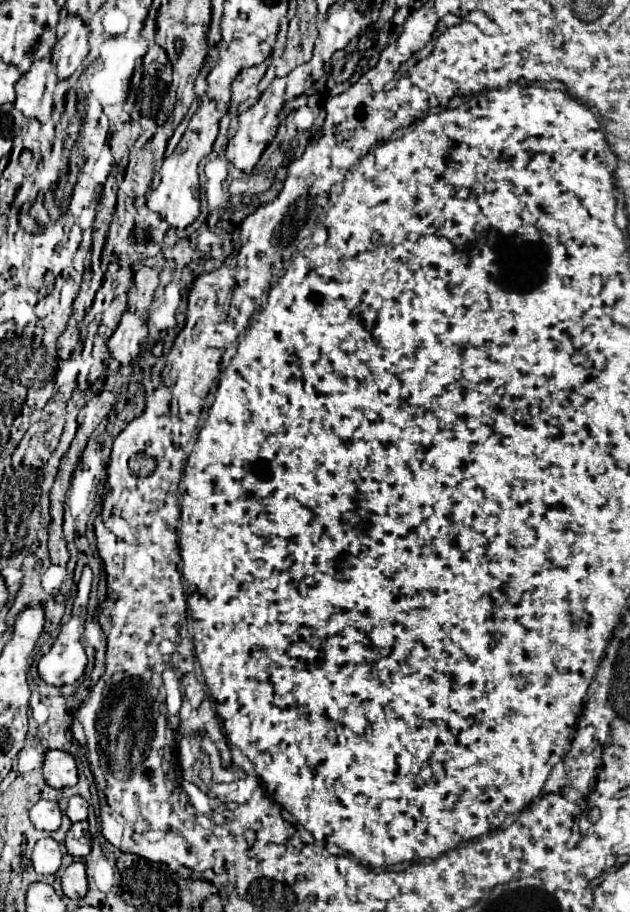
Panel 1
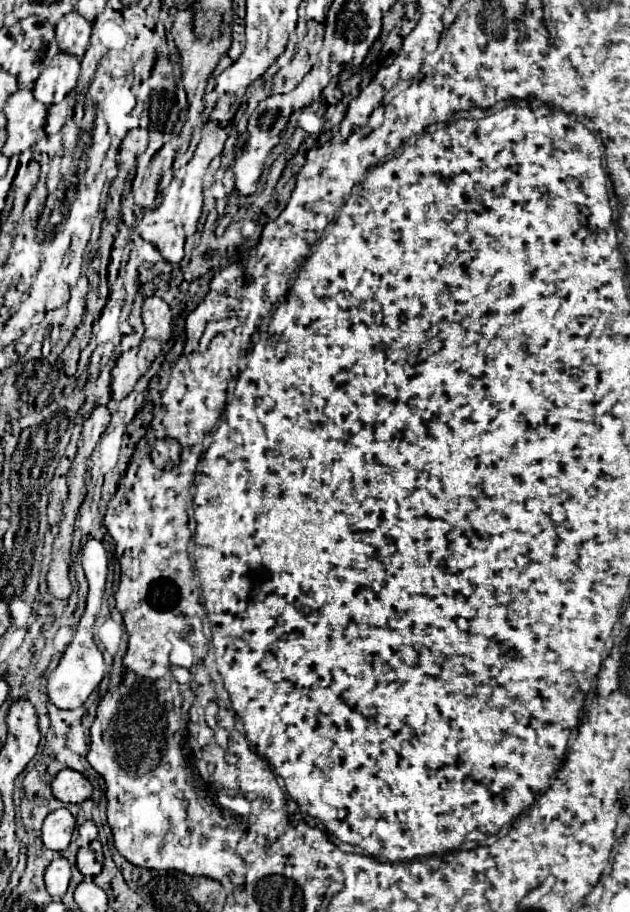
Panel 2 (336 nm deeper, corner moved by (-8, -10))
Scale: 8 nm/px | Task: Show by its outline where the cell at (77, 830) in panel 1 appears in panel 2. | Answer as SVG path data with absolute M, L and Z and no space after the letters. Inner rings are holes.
M92 841L90 845L78 849L76 865L78 865L78 869L82 871L84 877L98 875L102 871L102 861L104 861L104 855L102 855L100 841Z

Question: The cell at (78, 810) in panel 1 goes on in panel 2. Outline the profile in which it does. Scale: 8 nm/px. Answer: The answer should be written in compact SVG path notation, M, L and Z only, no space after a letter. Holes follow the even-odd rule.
M90 819L90 821L86 821L86 823L82 823L80 827L78 827L78 833L80 833L80 837L84 839L84 841L94 841L94 839L98 839L98 829L96 829L96 823Z

